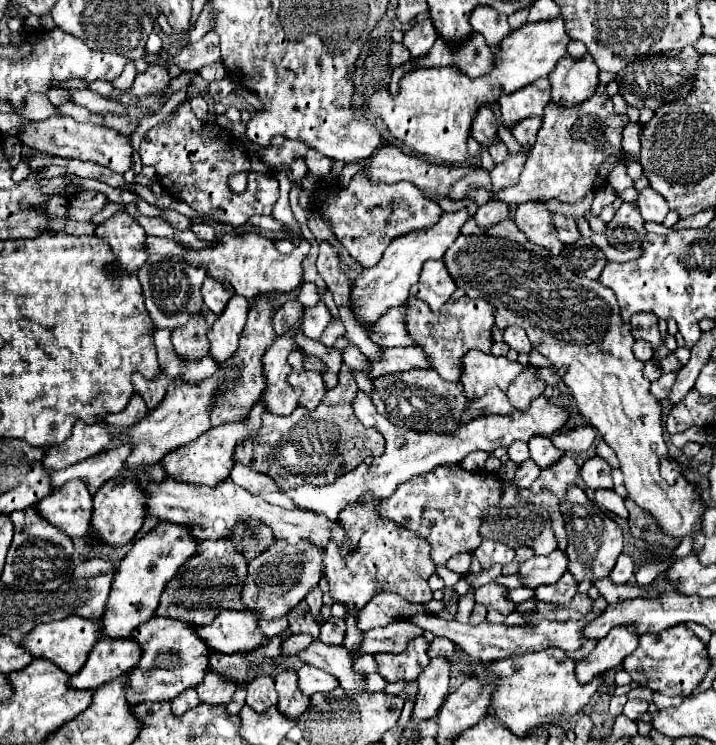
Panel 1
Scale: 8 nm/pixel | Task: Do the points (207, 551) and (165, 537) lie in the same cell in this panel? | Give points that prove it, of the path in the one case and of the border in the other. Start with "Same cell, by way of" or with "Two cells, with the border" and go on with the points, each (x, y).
Two cells, with the border (162, 594), (167, 583), (177, 574), (179, 567), (182, 567), (183, 563), (186, 563), (187, 559), (190, 559), (191, 555), (195, 554), (198, 542)

